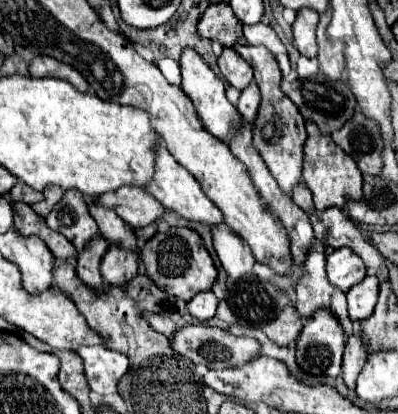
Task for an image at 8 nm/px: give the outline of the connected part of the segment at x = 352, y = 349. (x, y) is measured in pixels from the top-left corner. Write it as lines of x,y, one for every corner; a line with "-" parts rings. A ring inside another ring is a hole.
353,335
351,339
347,339
345,353
343,353
343,367
341,367
341,377
349,391
355,391
355,381
357,381
361,369
365,367
365,361
367,361
365,347
363,347
361,339
357,335

